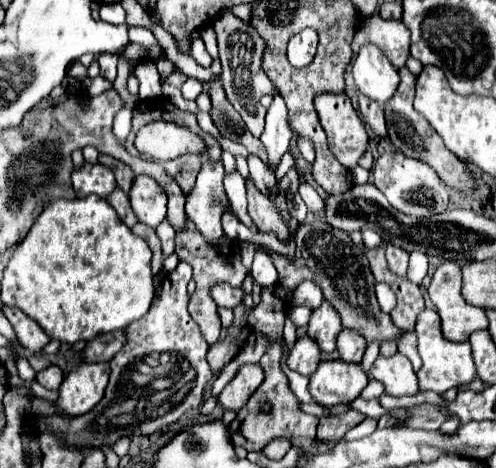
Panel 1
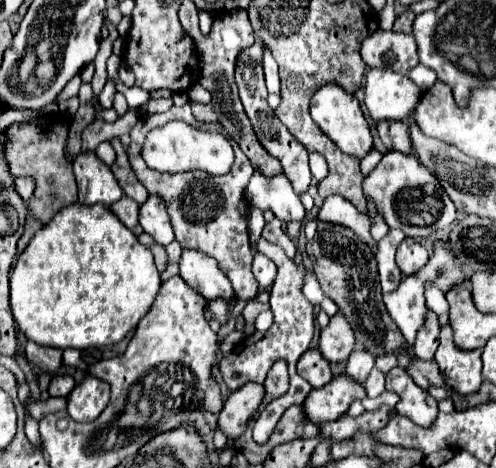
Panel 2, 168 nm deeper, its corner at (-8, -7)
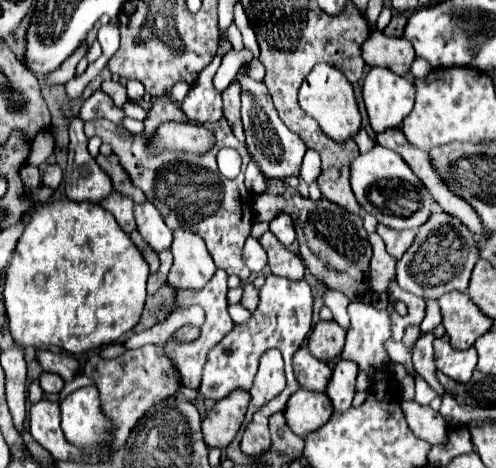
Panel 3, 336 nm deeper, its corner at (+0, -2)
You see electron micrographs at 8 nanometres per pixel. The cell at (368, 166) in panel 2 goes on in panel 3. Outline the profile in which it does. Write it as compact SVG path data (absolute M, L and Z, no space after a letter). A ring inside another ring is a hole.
M360 129L360 131L354 135L354 141L356 141L356 145L360 147L360 153L366 153L366 151L370 151L370 149L374 147L374 141L368 137L368 133L366 133L364 129Z

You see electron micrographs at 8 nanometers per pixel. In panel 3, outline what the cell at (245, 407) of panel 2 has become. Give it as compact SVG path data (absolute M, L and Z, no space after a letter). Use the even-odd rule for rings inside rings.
M236 389L214 405L214 409L202 421L202 433L208 447L226 449L232 443L244 421L248 403L250 393Z

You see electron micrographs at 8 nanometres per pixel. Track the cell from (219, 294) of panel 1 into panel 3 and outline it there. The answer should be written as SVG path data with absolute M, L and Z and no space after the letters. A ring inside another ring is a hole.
M176 229L172 243L174 265L168 275L168 283L176 289L200 289L216 271L216 265L200 235Z

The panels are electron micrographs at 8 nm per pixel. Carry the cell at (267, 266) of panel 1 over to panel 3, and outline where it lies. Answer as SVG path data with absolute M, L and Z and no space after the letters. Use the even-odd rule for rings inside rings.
M248 237L246 239L246 245L244 245L244 263L248 265L250 271L254 273L260 273L264 267L266 267L266 251L262 249L262 245Z

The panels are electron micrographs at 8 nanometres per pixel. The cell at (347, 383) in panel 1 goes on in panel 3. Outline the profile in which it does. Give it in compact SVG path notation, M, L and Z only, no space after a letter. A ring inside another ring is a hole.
M298 389L296 395L288 399L284 409L288 427L300 437L320 429L332 417L332 413L334 409L326 393L312 393L306 389Z

